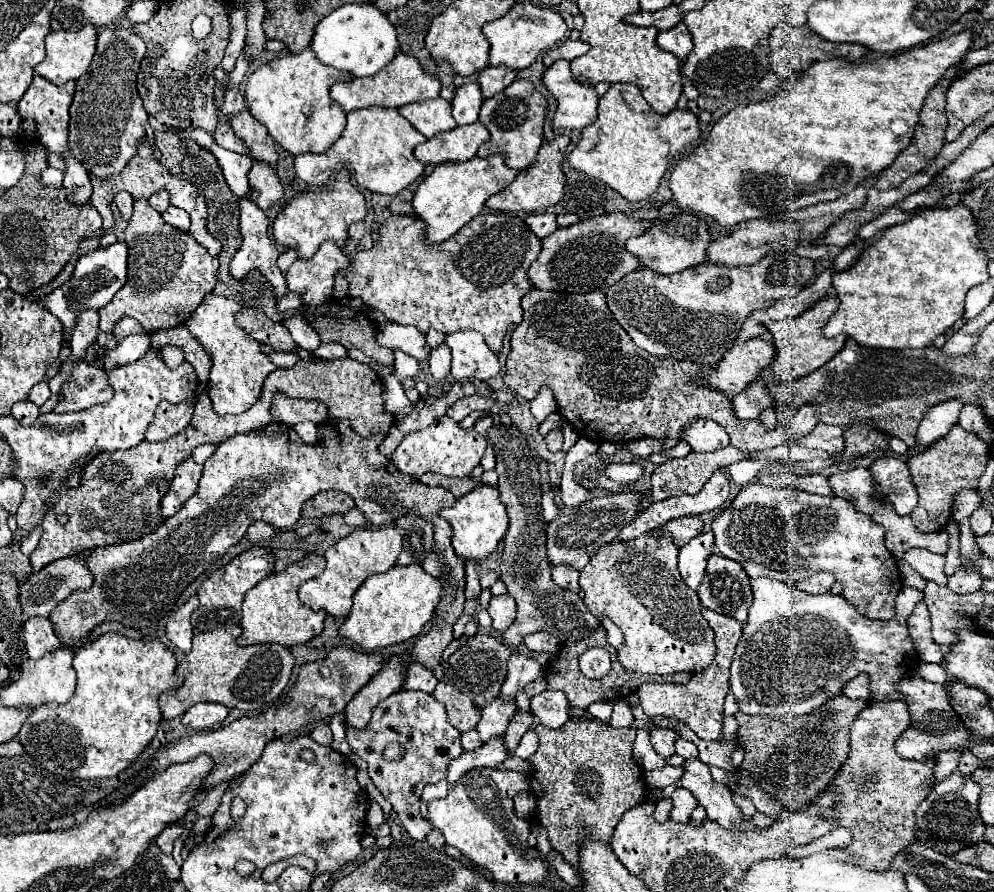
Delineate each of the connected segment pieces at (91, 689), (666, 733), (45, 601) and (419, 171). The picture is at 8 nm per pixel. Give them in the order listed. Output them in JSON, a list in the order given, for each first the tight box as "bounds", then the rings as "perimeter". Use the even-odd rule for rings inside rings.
[{"bounds":[18,634,184,780],"perimeter":[[[104,634],[74,652],[74,670],[78,674],[78,686],[72,700],[66,704],[44,704],[32,710],[18,732],[18,742],[24,746],[28,756],[34,756],[36,764],[46,768],[46,772],[58,772],[58,776],[66,776],[66,780],[112,778],[128,768],[128,764],[154,738],[160,722],[158,696],[166,690],[180,688],[184,679],[174,674],[174,654],[152,636],[132,640],[120,634]]]},{"bounds":[650,728,678,760],"perimeter":[[[664,728],[664,730],[652,730],[650,732],[650,742],[652,742],[656,754],[660,758],[664,758],[664,760],[668,760],[674,754],[674,740],[676,738],[678,738],[678,732],[668,730],[668,728]]]},{"bounds":[20,556,94,620],"perimeter":[[[70,556],[70,558],[60,558],[40,572],[32,574],[26,582],[20,584],[20,604],[22,604],[22,616],[28,620],[30,616],[48,616],[50,610],[62,602],[66,596],[70,596],[74,590],[90,590],[94,584],[94,574],[90,568],[86,568],[84,558],[80,556]]]},{"bounds":[332,108,426,194],"perimeter":[[[368,108],[348,114],[348,124],[332,150],[338,158],[354,170],[356,182],[362,188],[380,194],[396,194],[424,174],[424,164],[414,158],[414,146],[426,138],[398,114],[394,108]]]}]

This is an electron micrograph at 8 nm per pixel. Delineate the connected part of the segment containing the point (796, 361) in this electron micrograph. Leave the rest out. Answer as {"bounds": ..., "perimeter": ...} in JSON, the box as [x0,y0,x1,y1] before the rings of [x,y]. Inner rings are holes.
{"bounds":[768,296,846,384],"perimeter":[[[826,296],[826,298],[818,300],[812,308],[808,308],[798,318],[768,324],[768,330],[770,330],[774,346],[776,346],[776,358],[770,364],[772,374],[774,374],[774,382],[784,384],[784,382],[808,376],[810,372],[822,368],[826,362],[830,362],[836,356],[836,352],[844,346],[846,336],[824,338],[822,330],[824,330],[826,322],[830,320],[830,316],[838,310],[838,304],[840,304],[840,300],[836,296]]]}

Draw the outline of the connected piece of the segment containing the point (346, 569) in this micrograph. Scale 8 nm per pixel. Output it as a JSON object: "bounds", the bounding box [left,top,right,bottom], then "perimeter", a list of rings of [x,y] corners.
{"bounds":[298,526,402,618],"perimeter":[[[386,526],[386,528],[356,528],[352,534],[348,534],[346,538],[340,538],[334,546],[330,546],[324,552],[326,558],[326,568],[324,572],[314,578],[308,580],[306,584],[300,586],[298,596],[302,600],[302,604],[310,606],[312,610],[326,610],[332,616],[338,618],[346,618],[350,608],[352,608],[352,596],[354,592],[360,588],[360,584],[378,572],[388,572],[400,550],[402,550],[402,528],[398,526]]]}

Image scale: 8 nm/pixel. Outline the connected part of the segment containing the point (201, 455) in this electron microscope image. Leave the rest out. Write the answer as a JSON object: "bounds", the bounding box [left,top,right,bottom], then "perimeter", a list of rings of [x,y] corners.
{"bounds":[192,444,216,464],"perimeter":[[[202,444],[202,446],[194,448],[192,458],[194,458],[194,462],[196,462],[196,464],[204,464],[204,462],[212,456],[212,452],[214,452],[214,450],[216,450],[216,444]]]}

